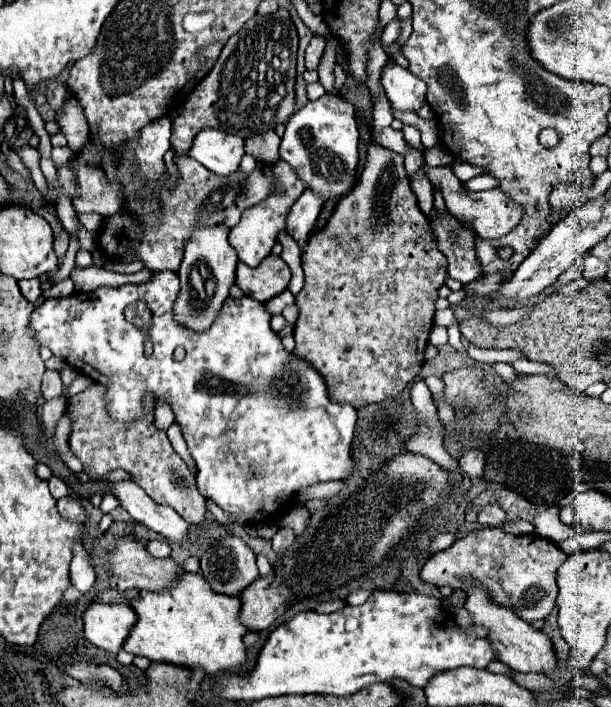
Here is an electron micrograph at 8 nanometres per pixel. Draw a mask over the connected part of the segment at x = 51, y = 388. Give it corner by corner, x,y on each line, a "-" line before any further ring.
46,370
44,372
44,380
42,380
42,396
44,396
44,400
50,400
50,398
60,396
62,386
64,384
62,384
60,374
56,370

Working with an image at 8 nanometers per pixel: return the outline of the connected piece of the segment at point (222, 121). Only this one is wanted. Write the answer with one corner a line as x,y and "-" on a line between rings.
278,8
278,12
268,16
260,16
260,14
252,16
244,24
244,28
226,42
214,68
192,90
188,102
182,108
182,114
172,122
172,146
176,150
176,156
188,154
194,136
202,128
220,128
240,138
250,138
250,136
274,130
276,124
282,124
282,122
286,124
288,118
294,114
296,52
298,52
298,32
286,8

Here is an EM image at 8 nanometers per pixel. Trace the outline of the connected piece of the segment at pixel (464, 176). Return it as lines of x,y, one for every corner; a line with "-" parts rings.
464,162
464,164
454,164
452,168
454,168
456,178
458,178
462,184
468,182
470,178
474,178
474,176
486,172
486,168
482,168
482,166
474,166
474,164
466,164
466,162

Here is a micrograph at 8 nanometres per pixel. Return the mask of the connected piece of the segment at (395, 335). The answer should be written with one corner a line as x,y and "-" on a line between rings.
376,144
368,146
366,166
364,166
358,186
338,202
328,224
308,240
308,244
302,252
302,268
306,274
306,284
304,284
302,292
296,296
296,306
300,310
300,316
294,324
294,340
296,340
294,354
298,358
306,360
318,374
322,374
330,398
336,400
338,404
352,404
354,408
360,408
360,406
368,406
374,402
382,402
382,400
392,398
398,392
402,392
420,374
420,370
424,366
424,348
428,346
428,334
434,326
434,312
436,312
434,302
438,300
438,288
446,282
448,274
446,274
446,258
438,250
438,242
436,242
436,236
430,228
426,214
422,214
422,210
418,208
418,200
410,188
410,180
404,170
404,158
400,154
396,154
388,148
376,146

